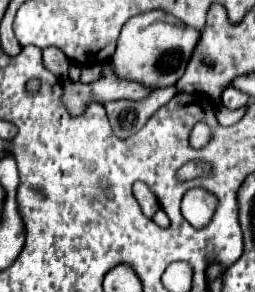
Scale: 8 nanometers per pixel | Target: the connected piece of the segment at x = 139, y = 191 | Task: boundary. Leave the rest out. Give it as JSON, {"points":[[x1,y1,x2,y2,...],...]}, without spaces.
{"points":[[136,182,136,184,134,184,134,196,136,196,142,212,144,212,148,218,152,218,154,214,156,214,156,210,160,208,158,198,156,198,156,196,150,192,150,188,148,188,146,184,142,184,142,182]]}

